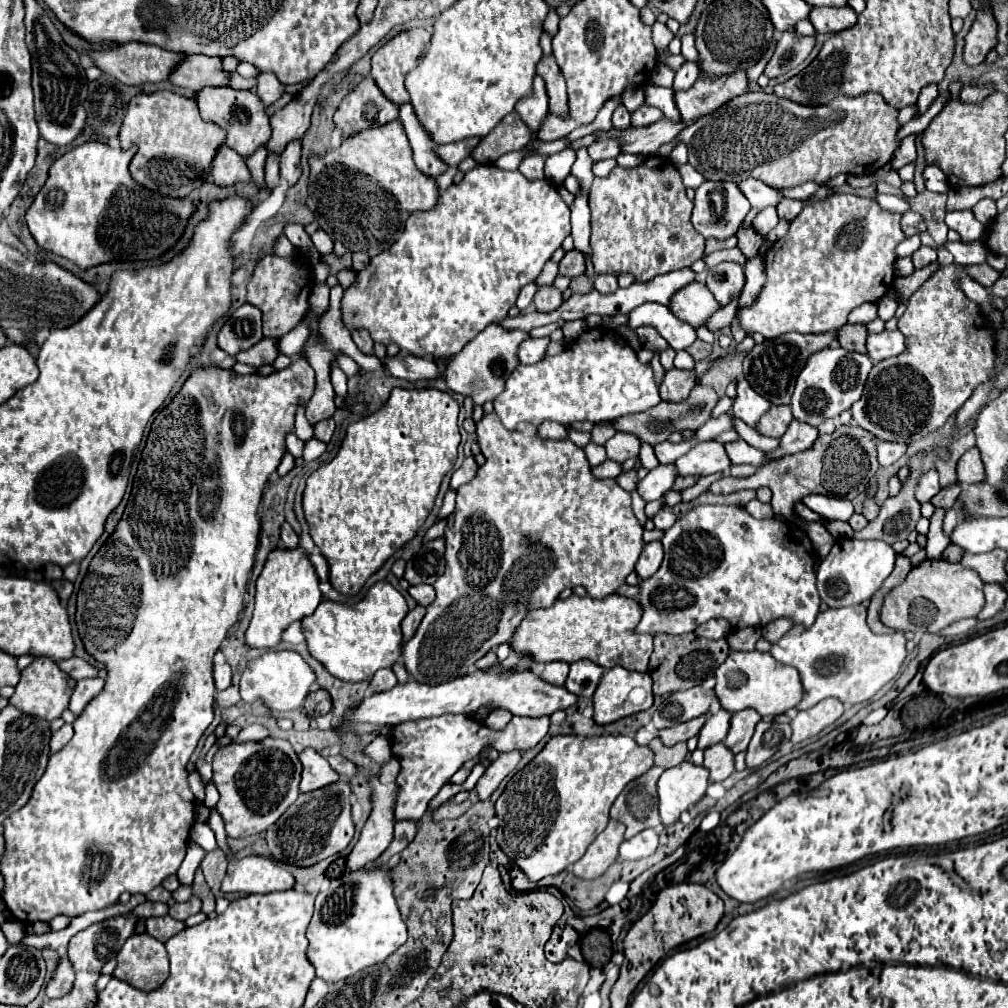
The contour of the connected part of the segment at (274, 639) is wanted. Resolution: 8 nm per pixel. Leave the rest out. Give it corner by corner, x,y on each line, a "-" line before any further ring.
303,547
273,549
257,579
255,609
253,609
249,629
245,633
247,645
257,647
257,649
275,647
281,641
283,627
287,627
293,621
301,621
305,615
311,615
321,603
321,599
323,597
319,591
319,579
317,579
315,567
311,565

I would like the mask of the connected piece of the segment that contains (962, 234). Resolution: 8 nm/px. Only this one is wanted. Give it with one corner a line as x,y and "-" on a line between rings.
965,209
965,211
949,211
945,215
945,223
949,229
959,233
959,241
961,243
973,243
981,237
983,233
983,225
975,219
975,215

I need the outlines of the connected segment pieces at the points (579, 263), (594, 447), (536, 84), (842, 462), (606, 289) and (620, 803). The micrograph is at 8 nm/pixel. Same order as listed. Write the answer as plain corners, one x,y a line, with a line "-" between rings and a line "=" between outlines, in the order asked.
574,248
569,253
565,253
565,257
561,259
561,263
559,263
559,275
575,277
575,275
581,275
581,273
585,273
585,259
=
590,442
583,450
591,467
601,464
607,459
606,451
603,446
=
535,75
535,79
533,79
533,93
527,99
519,99
515,105
515,111
521,115
521,119
527,123
527,127
533,133
539,131
539,125
549,111
545,83
539,75
=
851,421
849,425
837,427
831,435
819,435
813,447
807,451
771,461
759,467
757,473
751,477
725,475
723,479
715,481
709,487
709,491
717,495
725,495
725,493
733,493
739,489
769,487
773,493
773,499
771,499
773,517
791,521
793,503
801,501
801,497
811,495
811,493
821,493
821,495
831,495
831,497
853,499
855,495
867,489
869,479
873,479
873,475
877,473
877,467
879,467
877,465
877,439
869,431
863,431
855,421
=
595,275
593,283
599,293
613,293
619,287
617,277
613,277
613,275
=
651,767
639,779
633,779
615,799
611,807
611,819
621,821
627,831
625,839
631,839
643,829
661,831
661,819
657,811
657,779
661,777
663,767

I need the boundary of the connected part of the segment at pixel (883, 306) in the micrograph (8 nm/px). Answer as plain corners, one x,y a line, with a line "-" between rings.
883,297
883,299
879,301
879,317
881,317
883,321
889,321
889,319
895,315
895,309
897,309
897,303
895,303
893,299

